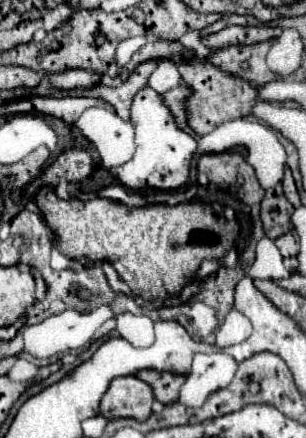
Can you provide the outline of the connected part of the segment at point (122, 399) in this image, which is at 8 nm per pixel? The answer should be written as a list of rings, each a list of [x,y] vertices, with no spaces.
[[[123,376],[115,378],[101,398],[99,414],[107,420],[117,418],[135,418],[147,420],[151,416],[153,404],[153,390],[141,382],[137,376]]]

